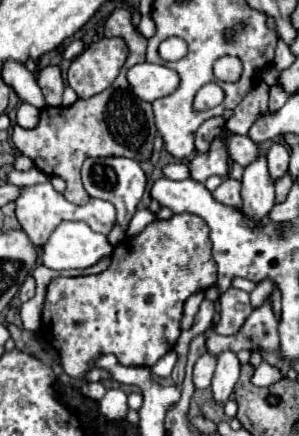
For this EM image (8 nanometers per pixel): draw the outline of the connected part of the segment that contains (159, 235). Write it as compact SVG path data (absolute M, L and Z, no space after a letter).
M179 213L165 221L153 221L139 235L125 237L115 245L111 265L99 275L57 277L47 287L43 307L43 337L61 357L61 367L67 375L83 379L91 363L103 355L113 353L123 365L153 367L159 357L171 351L181 333L183 303L197 291L207 291L217 283L217 263L211 257L209 227L193 213Z

